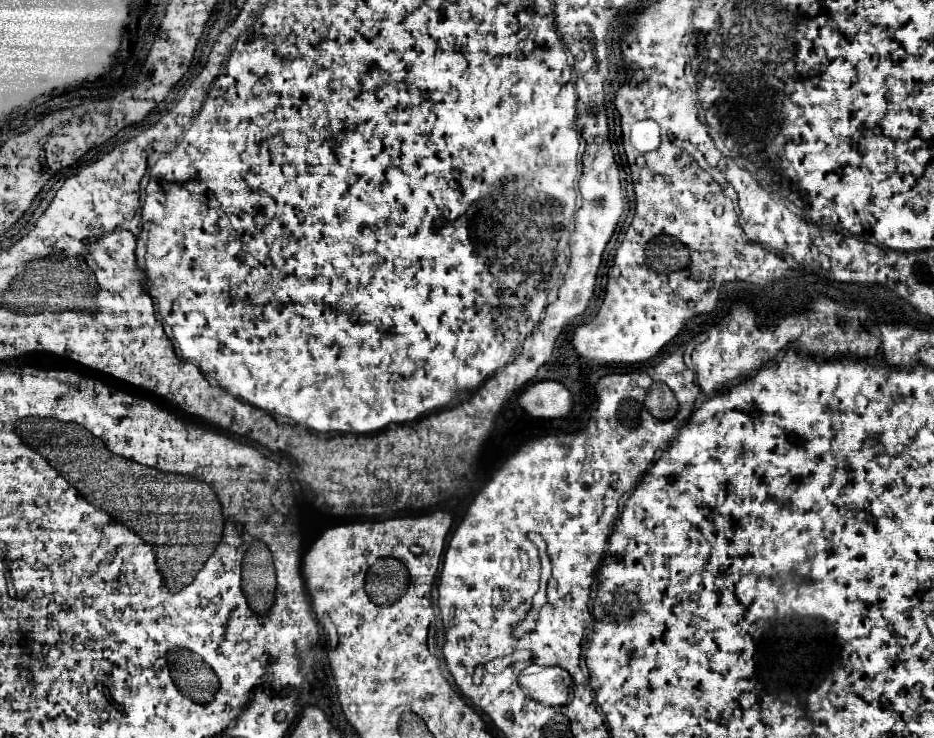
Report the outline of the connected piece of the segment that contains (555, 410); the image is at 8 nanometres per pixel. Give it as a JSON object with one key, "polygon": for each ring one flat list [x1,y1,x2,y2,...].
{"polygon":[[539,381,523,391,519,405,539,419,563,419,573,409,573,393,559,381]]}

